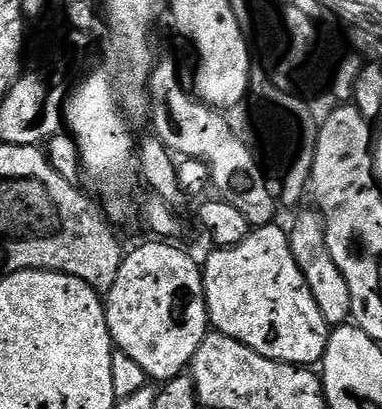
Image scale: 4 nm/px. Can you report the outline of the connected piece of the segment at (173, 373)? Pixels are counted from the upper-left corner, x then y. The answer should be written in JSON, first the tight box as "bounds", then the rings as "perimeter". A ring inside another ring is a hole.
{"bounds":[103,241,211,384],"perimeter":[[[149,241],[153,242],[145,242],[122,257],[115,284],[111,284],[103,301],[114,347],[131,356],[143,368],[146,379],[164,384],[190,369],[195,352],[199,352],[199,344],[203,344],[211,327],[199,262],[172,241]]]}

